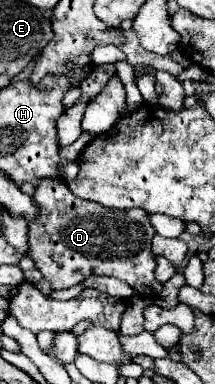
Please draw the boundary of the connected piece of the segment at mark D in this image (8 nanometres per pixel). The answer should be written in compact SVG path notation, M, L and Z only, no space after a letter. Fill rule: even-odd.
M59 176L57 180L41 180L33 200L39 210L39 220L29 222L27 256L35 262L35 268L39 268L53 290L71 288L89 276L113 276L127 282L145 298L161 292L163 286L153 276L151 240L155 228L151 226L147 212L141 212L141 208L113 210L81 200L69 192Z

